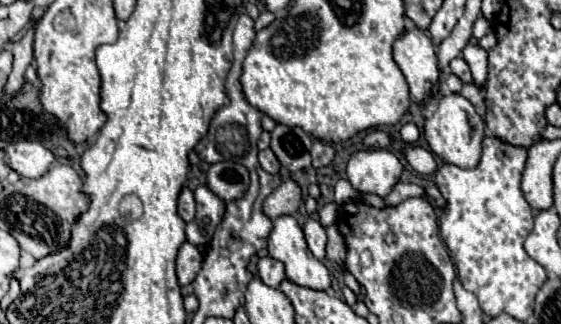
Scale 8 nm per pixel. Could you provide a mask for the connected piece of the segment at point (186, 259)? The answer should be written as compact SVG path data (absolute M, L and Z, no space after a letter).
M184 242L176 258L176 276L180 286L190 284L196 278L200 266L202 266L202 254L198 252L196 246L192 246L190 242Z

